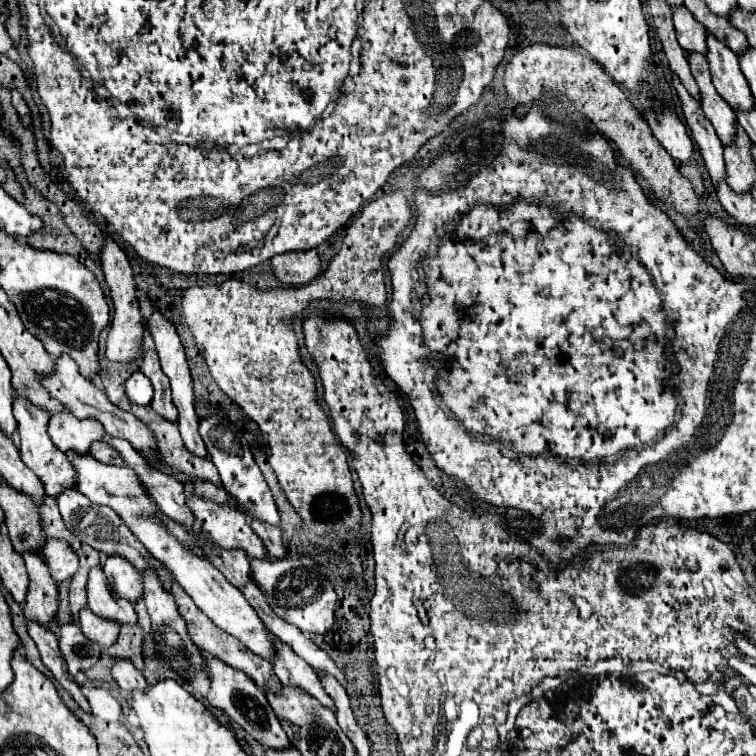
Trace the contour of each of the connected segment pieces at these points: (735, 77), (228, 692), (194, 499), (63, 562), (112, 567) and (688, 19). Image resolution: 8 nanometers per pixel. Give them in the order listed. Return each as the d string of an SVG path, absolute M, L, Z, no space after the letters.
M707 33L707 61L717 93L733 109L751 109L753 95L739 69L737 55L711 33Z
M207 659L209 663L209 671L211 671L211 691L207 701L225 711L241 729L245 729L253 739L257 739L265 749L285 749L289 747L289 739L285 735L285 731L281 729L281 723L277 721L273 709L269 709L267 701L265 701L265 693L261 693L261 689L253 683L253 679L249 679L245 673L215 661L215 659Z
M197 495L187 497L189 507L201 527L213 537L213 541L223 549L243 549L249 557L267 557L263 541L255 535L249 519L235 507L219 507Z
M49 539L45 543L43 555L47 559L47 567L55 579L55 583L67 581L73 577L73 573L77 571L79 565L79 557L77 553L69 547L67 541L63 539Z
M107 557L103 569L119 597L123 597L131 603L135 603L137 599L143 597L141 573L137 573L137 569L133 569L133 565L129 565L129 561L125 561L123 557Z
M685 5L673 9L673 23L677 31L677 41L683 49L699 51L705 55L705 29L703 25L689 13Z

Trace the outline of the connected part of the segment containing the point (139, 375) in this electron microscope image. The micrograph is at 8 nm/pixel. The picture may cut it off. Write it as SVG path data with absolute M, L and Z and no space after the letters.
M139 369L129 377L125 389L127 389L127 397L137 405L149 405L153 399L153 385Z

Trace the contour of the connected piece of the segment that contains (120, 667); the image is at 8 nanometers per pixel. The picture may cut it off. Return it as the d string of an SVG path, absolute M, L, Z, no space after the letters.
M115 659L113 663L113 669L111 669L117 685L125 691L133 691L133 689L147 689L147 681L145 677L141 675L141 671L137 671L131 661L119 661Z

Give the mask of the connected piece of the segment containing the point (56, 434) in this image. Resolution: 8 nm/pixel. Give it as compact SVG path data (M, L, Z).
M71 413L53 415L49 421L49 437L59 451L75 451L89 455L91 443L105 439L105 429L95 419L77 419Z

